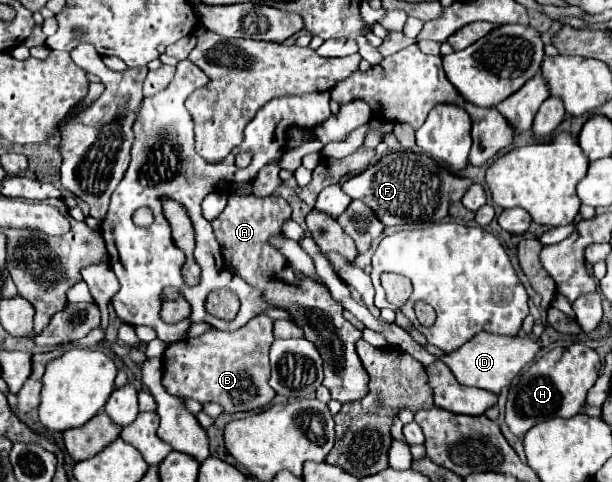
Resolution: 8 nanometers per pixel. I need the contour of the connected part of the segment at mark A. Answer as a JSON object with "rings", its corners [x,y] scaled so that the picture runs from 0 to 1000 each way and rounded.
{"rings":[[[402,405],[373,413],[366,438],[343,463],[376,562],[408,587],[408,595],[428,604],[428,612],[435,612],[451,641],[467,645],[474,662],[497,687],[497,699],[520,720],[529,749],[526,799],[542,815],[542,828],[556,836],[592,828],[601,815],[601,774],[595,770],[578,720],[592,691],[559,658],[562,637],[542,620],[533,591],[490,566],[458,525],[458,517],[441,504],[441,492],[464,488],[461,467],[474,454],[474,446],[474,425],[458,409],[444,405],[422,413],[415,405]]]}

